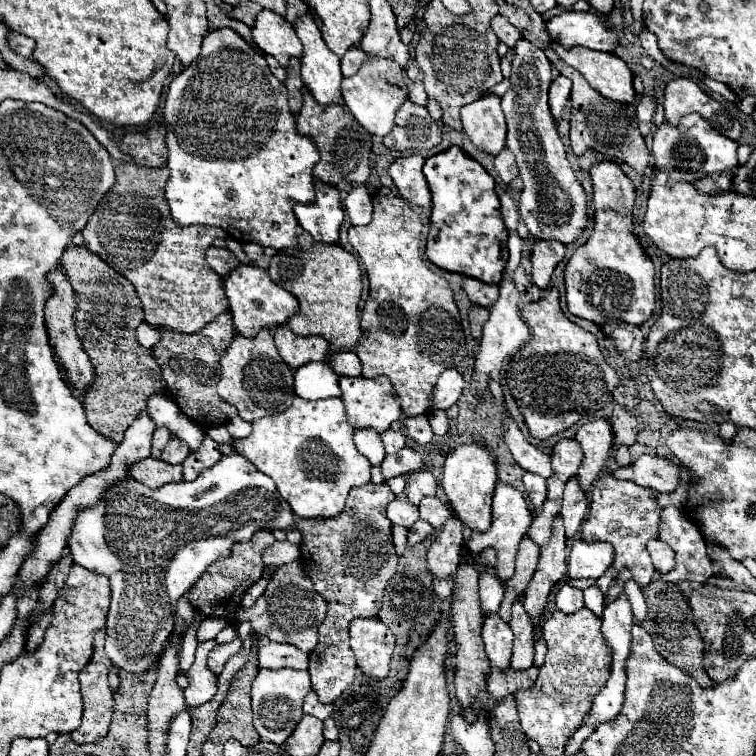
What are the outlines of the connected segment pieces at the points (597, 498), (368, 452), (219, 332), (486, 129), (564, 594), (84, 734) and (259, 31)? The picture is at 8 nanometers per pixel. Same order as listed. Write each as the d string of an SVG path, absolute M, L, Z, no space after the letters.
M604 472L592 486L592 502L588 516L582 524L582 540L586 542L610 542L614 548L614 562L610 570L602 578L598 578L600 590L606 594L610 588L610 582L622 572L630 570L632 578L646 586L654 578L654 566L650 560L650 554L646 550L646 542L652 538L658 538L658 522L662 514L662 506L658 504L658 494L654 490L646 490L644 486L634 486L634 482L618 480L610 472Z
M356 430L354 432L354 444L374 466L378 466L386 456L384 446L382 446L382 438L374 430Z
M220 314L214 322L210 322L196 334L180 334L166 328L164 330L158 328L158 332L160 342L152 348L152 354L162 368L168 390L174 396L180 410L204 430L208 430L210 426L226 426L226 422L230 422L230 418L236 416L236 410L222 396L218 396L216 382L220 376L218 374L220 354L230 346L234 338L232 316Z
M486 94L476 102L462 108L464 132L472 144L492 156L500 154L506 146L506 120L500 108L500 96Z
M562 584L560 590L556 592L556 608L564 614L574 614L576 610L584 608L584 598L582 598L582 590L578 588L572 588L568 584Z
M96 630L94 632L94 654L92 654L90 662L80 670L84 714L82 714L82 724L78 726L78 730L70 732L70 738L78 744L100 742L108 734L108 726L110 726L110 720L112 720L112 714L114 714L114 694L108 686L108 672L114 664L110 662L110 658L104 656L104 638L106 638L106 630Z
M262 10L256 16L252 36L258 48L266 54L272 54L280 62L280 66L288 66L288 60L292 56L302 56L302 44L296 36L294 26L270 10Z

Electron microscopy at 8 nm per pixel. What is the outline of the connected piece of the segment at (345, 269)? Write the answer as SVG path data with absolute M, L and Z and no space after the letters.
M306 232L298 236L298 242L300 246L296 250L274 254L268 268L270 278L284 290L292 292L300 302L300 310L288 320L288 328L300 336L318 334L338 350L354 348L362 334L358 308L362 294L362 274L358 260L342 246L316 242Z

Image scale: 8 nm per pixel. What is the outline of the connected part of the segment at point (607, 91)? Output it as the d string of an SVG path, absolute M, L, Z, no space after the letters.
M552 42L552 48L566 64L576 68L602 96L622 104L630 104L636 100L636 92L632 86L634 74L628 64L616 54L586 50L584 46L574 46L566 50L556 42Z

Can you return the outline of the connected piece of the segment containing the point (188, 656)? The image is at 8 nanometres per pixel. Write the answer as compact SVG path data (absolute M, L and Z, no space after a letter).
M198 610L194 612L194 622L190 624L190 628L186 630L186 636L182 640L182 648L180 648L180 668L186 672L192 664L194 664L194 654L196 654L196 646L198 646L198 638L196 638L196 632L200 628L200 624L208 620L208 618L202 618L202 614L198 614Z

